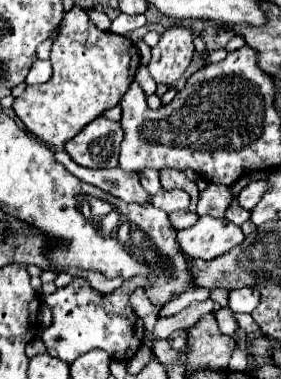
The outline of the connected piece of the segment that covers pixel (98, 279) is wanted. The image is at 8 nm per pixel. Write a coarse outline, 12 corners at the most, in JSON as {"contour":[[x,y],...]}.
{"contour":[[66,270],[72,276],[86,278],[100,294],[112,294],[122,280],[102,278],[102,274],[84,270]]}

